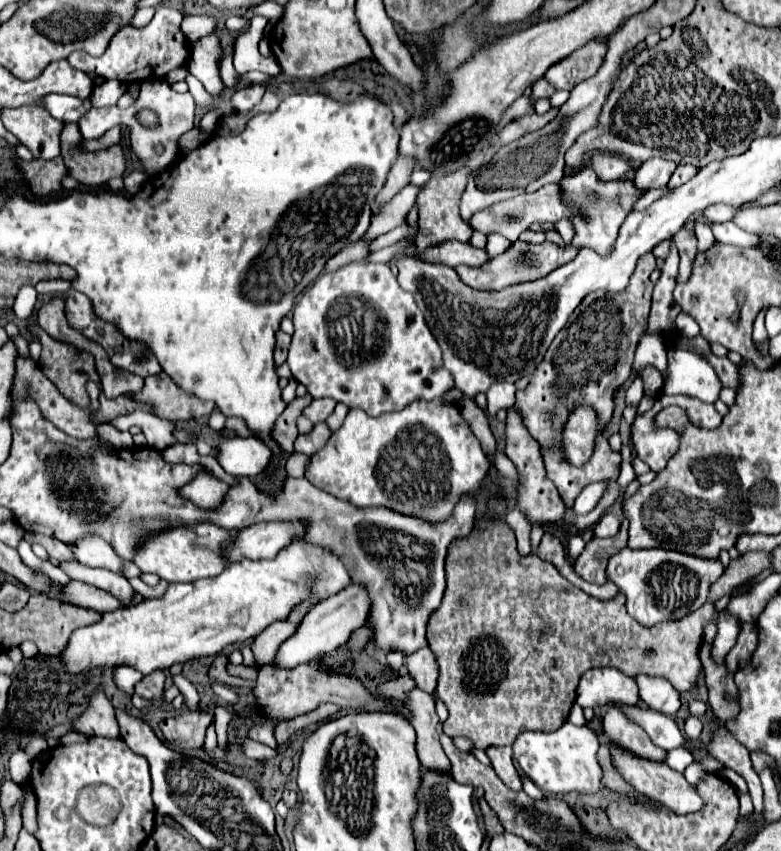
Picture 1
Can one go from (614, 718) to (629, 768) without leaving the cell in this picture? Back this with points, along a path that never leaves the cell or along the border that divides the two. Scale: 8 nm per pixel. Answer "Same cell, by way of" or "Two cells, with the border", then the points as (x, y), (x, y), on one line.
Two cells, with the border (612, 743), (621, 746), (623, 749), (629, 750), (630, 752), (636, 753), (638, 756), (640, 756), (640, 758), (647, 758), (656, 762), (664, 762)

